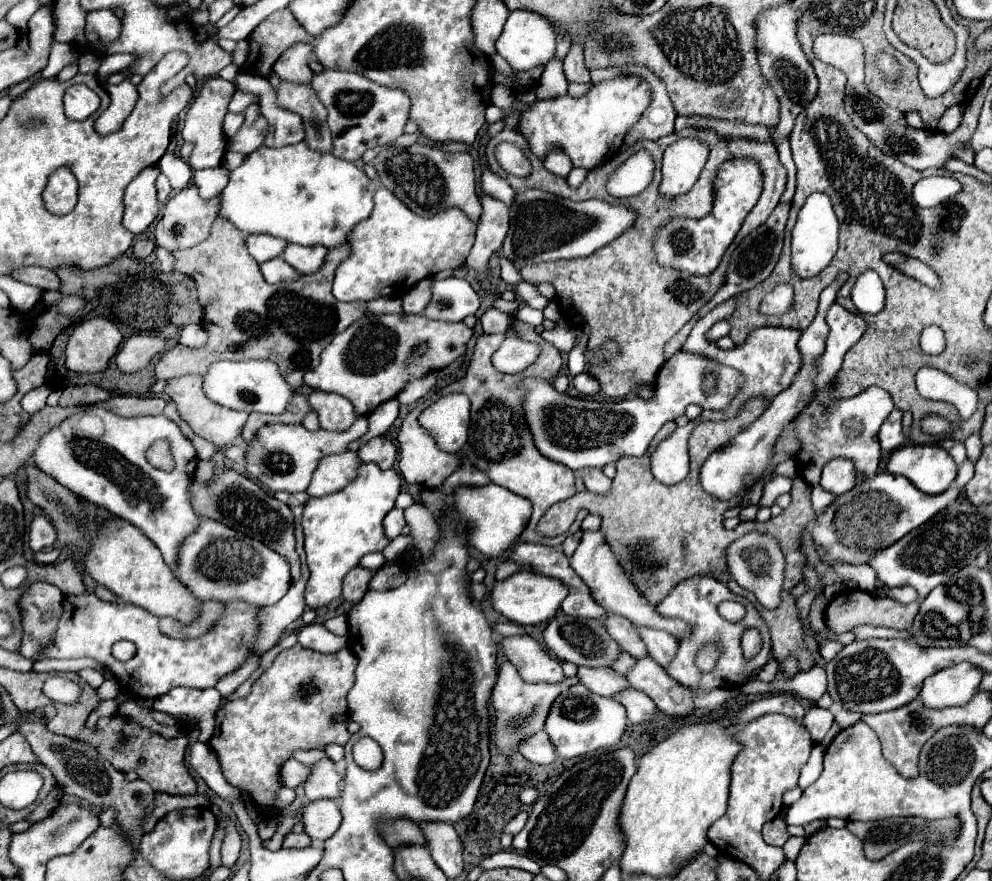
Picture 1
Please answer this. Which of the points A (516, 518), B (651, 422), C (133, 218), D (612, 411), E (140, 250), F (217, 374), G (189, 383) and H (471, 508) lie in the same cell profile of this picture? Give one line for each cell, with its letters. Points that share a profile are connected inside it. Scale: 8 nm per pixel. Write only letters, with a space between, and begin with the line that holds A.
A H
B D
C
E
F
G

